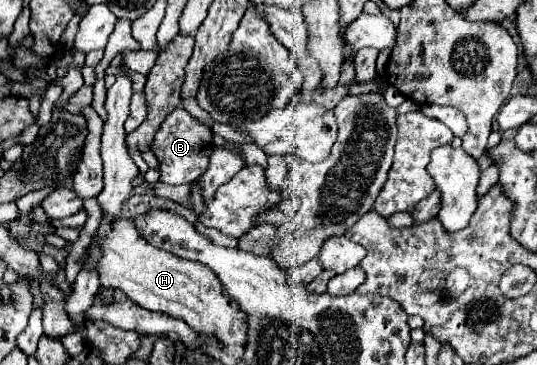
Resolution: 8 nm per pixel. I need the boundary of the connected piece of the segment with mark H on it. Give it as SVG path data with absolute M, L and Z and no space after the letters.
M115 221L113 229L101 243L103 257L97 265L101 275L101 285L123 289L125 295L137 305L161 311L187 321L201 335L215 335L223 345L243 345L247 337L247 327L243 313L231 303L227 291L217 281L217 277L199 261L181 259L165 249L157 249L147 243L131 221Z

